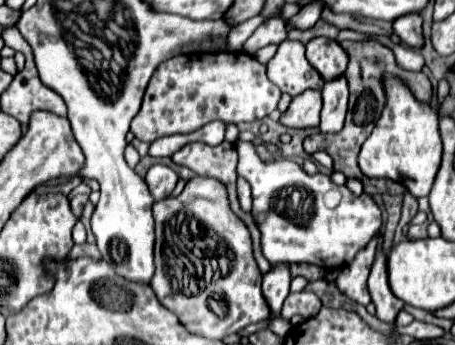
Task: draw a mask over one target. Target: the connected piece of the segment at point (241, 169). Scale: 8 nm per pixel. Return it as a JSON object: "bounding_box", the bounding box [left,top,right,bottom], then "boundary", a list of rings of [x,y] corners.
{"bounding_box":[238,142,382,272],"boundary":[[[238,142],[238,176],[246,178],[252,186],[252,216],[258,218],[258,228],[262,234],[262,254],[270,264],[278,262],[308,262],[330,272],[336,266],[346,266],[356,256],[362,246],[374,236],[382,226],[380,208],[372,196],[354,196],[346,186],[336,186],[330,176],[316,172],[306,174],[300,164],[288,158],[278,158],[272,162],[262,162],[250,142]]]}

